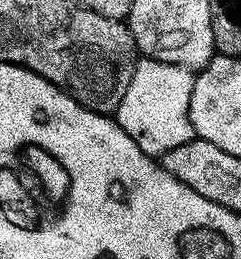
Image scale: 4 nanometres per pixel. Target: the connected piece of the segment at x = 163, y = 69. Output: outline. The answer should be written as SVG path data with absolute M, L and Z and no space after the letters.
M145 58L133 65L131 82L127 94L123 94L119 102L115 119L124 132L135 138L139 150L148 156L160 158L167 150L175 150L175 146L183 146L183 142L194 139L189 117L193 77L190 69L178 64Z

